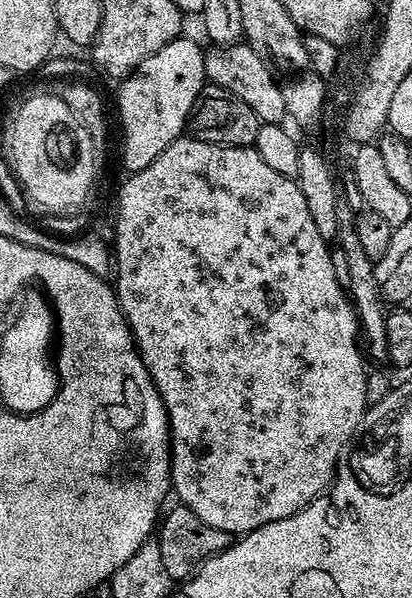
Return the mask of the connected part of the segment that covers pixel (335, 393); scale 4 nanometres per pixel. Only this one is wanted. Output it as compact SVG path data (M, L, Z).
M182 135L150 165L130 172L125 178L117 193L115 292L129 330L133 332L133 344L141 354L169 416L172 492L175 497L177 493L176 500L195 511L203 523L219 527L219 531L227 531L230 535L244 535L267 523L275 523L275 519L287 519L307 508L332 485L337 462L360 430L371 401L369 377L365 374L367 357L359 340L357 312L353 310L353 302L342 278L331 263L330 242L315 228L315 219L311 219L307 199L303 199L303 191L296 180L279 175L279 171L274 171L252 147L223 147L200 141L192 135Z

